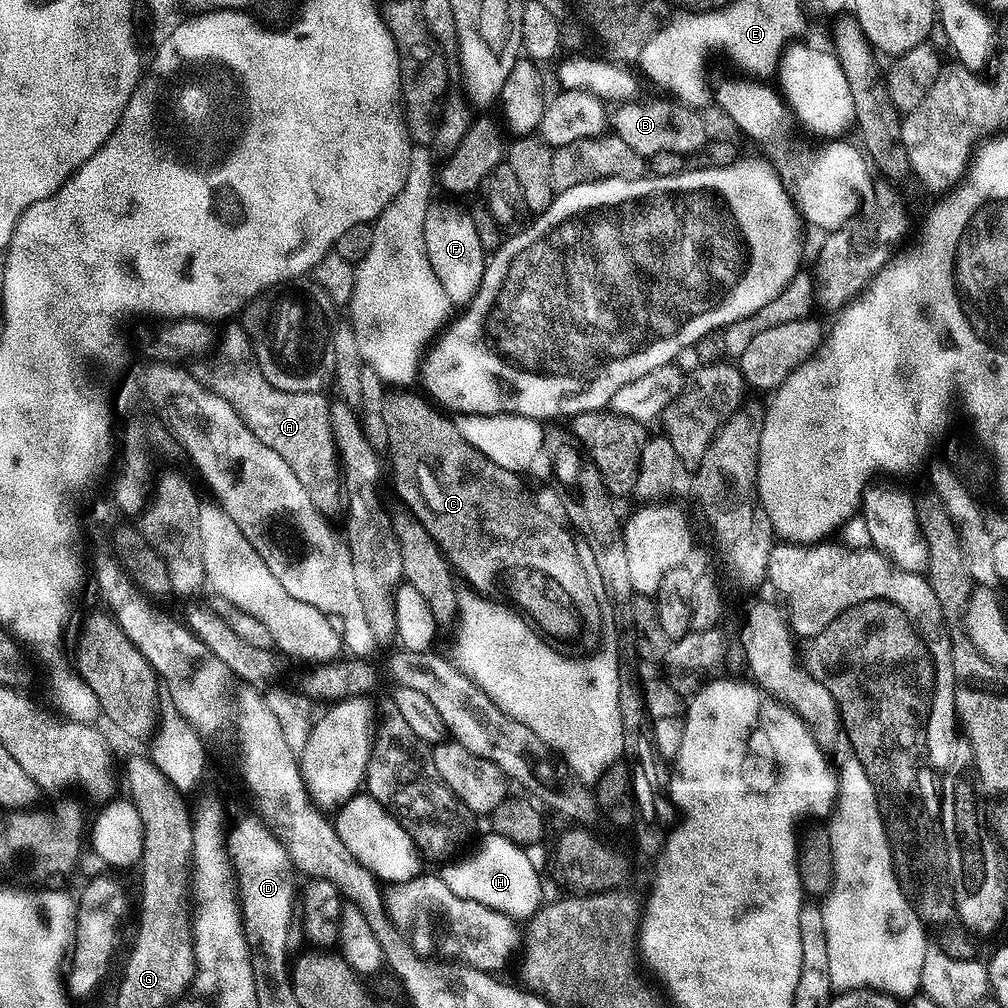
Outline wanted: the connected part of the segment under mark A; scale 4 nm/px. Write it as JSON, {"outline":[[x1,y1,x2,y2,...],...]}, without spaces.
{"outline":[[232,323,222,332,212,373,206,377,208,387,226,398,249,430,259,440,266,442,270,450,277,452,290,470,294,470,298,482,306,486,306,494,310,494,310,502,314,502,318,511,325,514,336,512,339,508,341,511,342,465,332,429,330,400,327,400,324,392,287,392,270,386,256,359,252,341,239,323]]}

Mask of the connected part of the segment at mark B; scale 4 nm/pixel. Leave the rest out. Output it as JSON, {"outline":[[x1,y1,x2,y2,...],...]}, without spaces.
{"outline":[[633,98,623,101,619,105,620,108,616,113,611,113,610,124,614,127,615,135,622,138,624,142,632,150,638,150,638,154,645,158,658,154,659,152,682,152,685,154,693,154,703,149,704,145,708,143,710,139,710,133,708,128,704,125,704,120,700,117,701,113,695,108,690,108,686,104,681,104,679,100,675,98,664,98,668,100,640,100,641,98]]}

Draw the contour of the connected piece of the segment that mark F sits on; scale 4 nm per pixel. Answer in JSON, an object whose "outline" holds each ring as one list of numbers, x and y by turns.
{"outline":[[456,204,450,205,449,208,439,208,439,206,428,208,424,241,430,266,438,282,442,282,446,298,450,298,453,306,467,306,480,288,486,263,486,253,482,242,478,242,478,233,474,230,471,211,467,207,459,208]]}

